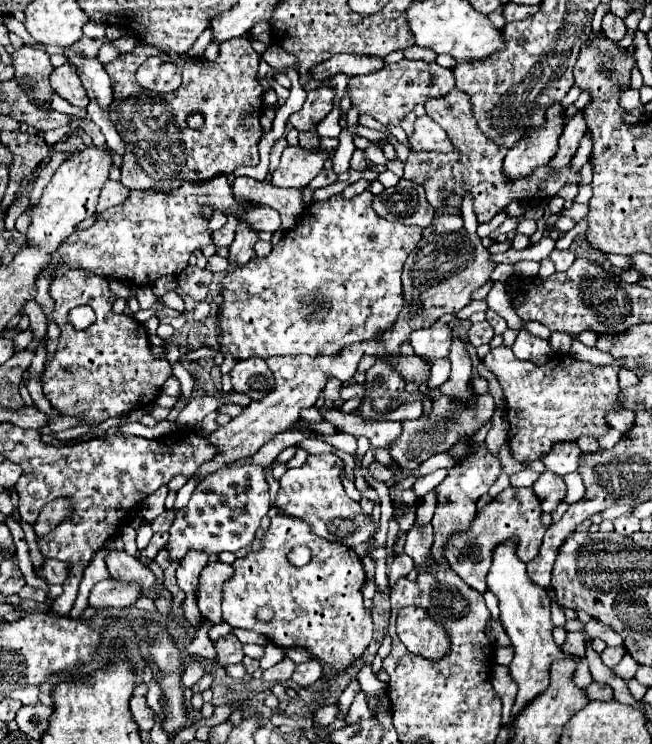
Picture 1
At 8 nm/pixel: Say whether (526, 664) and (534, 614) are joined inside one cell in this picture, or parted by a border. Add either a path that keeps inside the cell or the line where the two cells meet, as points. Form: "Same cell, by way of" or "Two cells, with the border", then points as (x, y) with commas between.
Same cell, by way of (527, 639)

